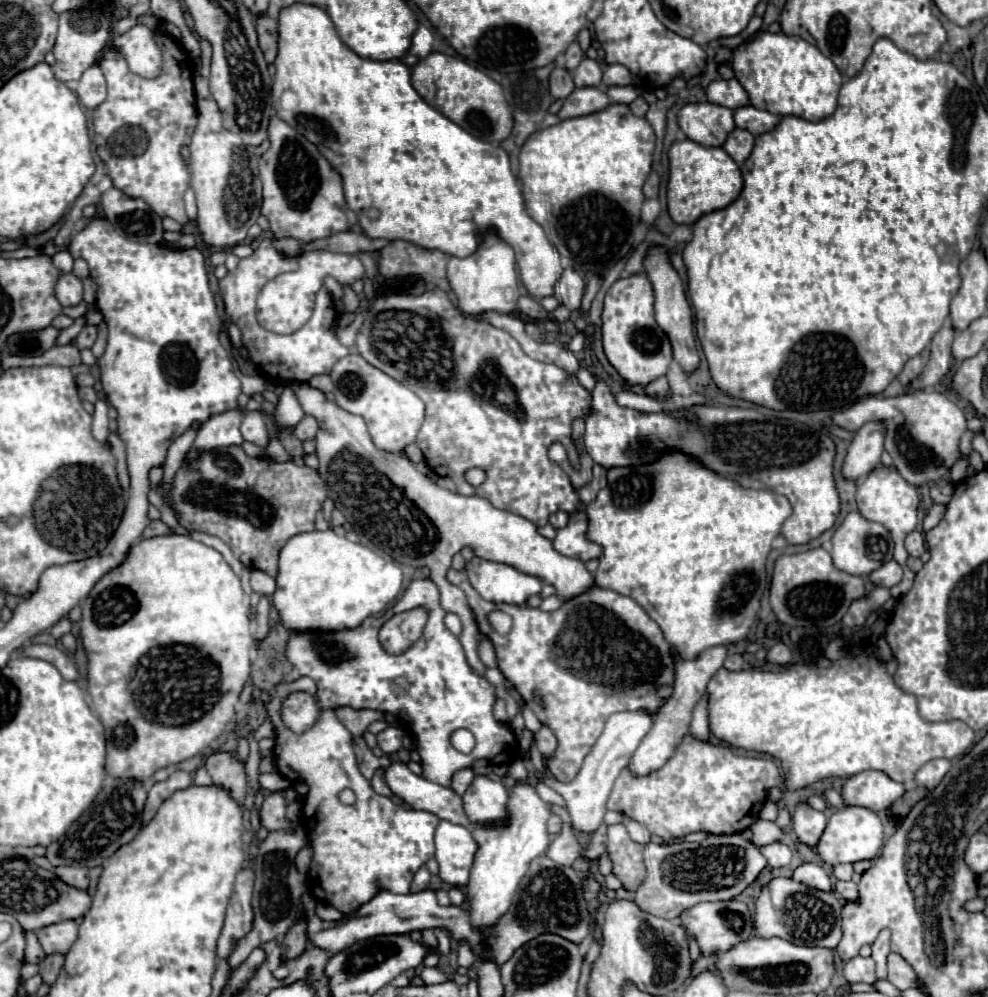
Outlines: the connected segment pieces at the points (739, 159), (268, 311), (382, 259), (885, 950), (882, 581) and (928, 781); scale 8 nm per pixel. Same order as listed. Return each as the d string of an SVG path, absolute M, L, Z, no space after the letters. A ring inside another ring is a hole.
M734 128L722 148L736 160L736 164L744 164L744 160L750 156L754 148L754 136L748 130Z
M310 250L300 258L300 268L296 272L286 272L270 280L258 294L258 322L276 334L288 334L308 322L314 306L314 292L324 284L324 276L334 276L340 284L352 284L364 276L364 266L354 254L340 254L328 250Z
M394 240L388 248L380 252L378 270L386 278L416 274L428 286L436 286L444 292L450 292L450 284L446 278L446 262L448 254L440 250L424 250L412 242ZM410 248L416 248L416 252Z
M884 928L876 942L872 944L872 958L876 960L876 974L878 978L886 978L886 956L890 954L890 930Z
M890 560L886 564L882 564L878 570L870 572L870 582L876 586L886 586L892 588L894 584L898 584L902 580L902 568L898 566L898 562Z
M944 758L930 760L928 764L924 764L924 766L916 772L914 782L916 782L918 786L924 786L924 788L932 790L932 788L936 788L936 784L944 778L944 774L948 772L948 768L950 768L950 762L944 760Z

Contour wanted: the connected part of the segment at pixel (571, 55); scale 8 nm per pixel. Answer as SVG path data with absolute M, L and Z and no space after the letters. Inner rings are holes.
M574 42L574 44L570 44L570 46L568 46L568 50L566 50L564 58L566 58L566 62L564 62L564 68L566 68L568 72L572 72L572 70L574 70L574 68L580 64L580 60L584 58L584 52L580 50L578 42Z

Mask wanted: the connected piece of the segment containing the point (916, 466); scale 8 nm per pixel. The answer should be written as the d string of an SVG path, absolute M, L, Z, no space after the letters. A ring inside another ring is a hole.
M916 390L912 394L902 394L898 398L868 396L858 400L848 410L836 412L832 420L836 426L852 432L860 430L866 422L884 422L884 448L892 456L896 472L912 486L922 488L946 478L954 462L962 458L958 446L962 434L966 432L966 416L952 400L948 400L940 392Z

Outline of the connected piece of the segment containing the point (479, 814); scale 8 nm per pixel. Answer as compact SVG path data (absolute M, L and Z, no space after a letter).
M478 774L474 782L468 786L468 790L462 796L464 800L464 812L472 822L496 822L506 820L506 802L508 802L508 790L502 782L490 780L488 776Z

